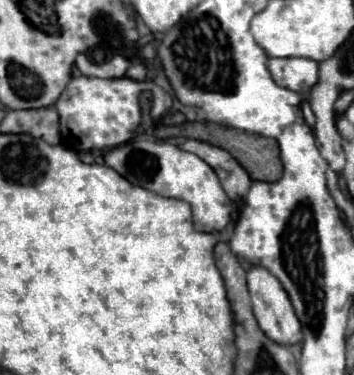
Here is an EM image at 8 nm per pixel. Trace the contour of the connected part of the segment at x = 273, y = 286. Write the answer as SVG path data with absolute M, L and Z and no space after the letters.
M252 267L248 271L248 291L254 307L254 317L260 325L260 329L278 345L294 345L302 341L302 325L294 313L294 307L290 303L290 297L282 283L264 267Z

